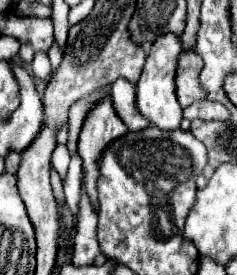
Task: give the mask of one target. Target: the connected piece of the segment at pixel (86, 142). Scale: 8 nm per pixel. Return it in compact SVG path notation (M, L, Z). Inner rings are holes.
M110 98L102 100L84 120L80 138L78 138L78 154L82 158L82 188L92 200L92 208L98 208L98 192L96 192L96 180L100 178L100 168L96 168L96 160L100 160L100 152L112 144L112 140L118 140L124 136L126 126L116 116Z

